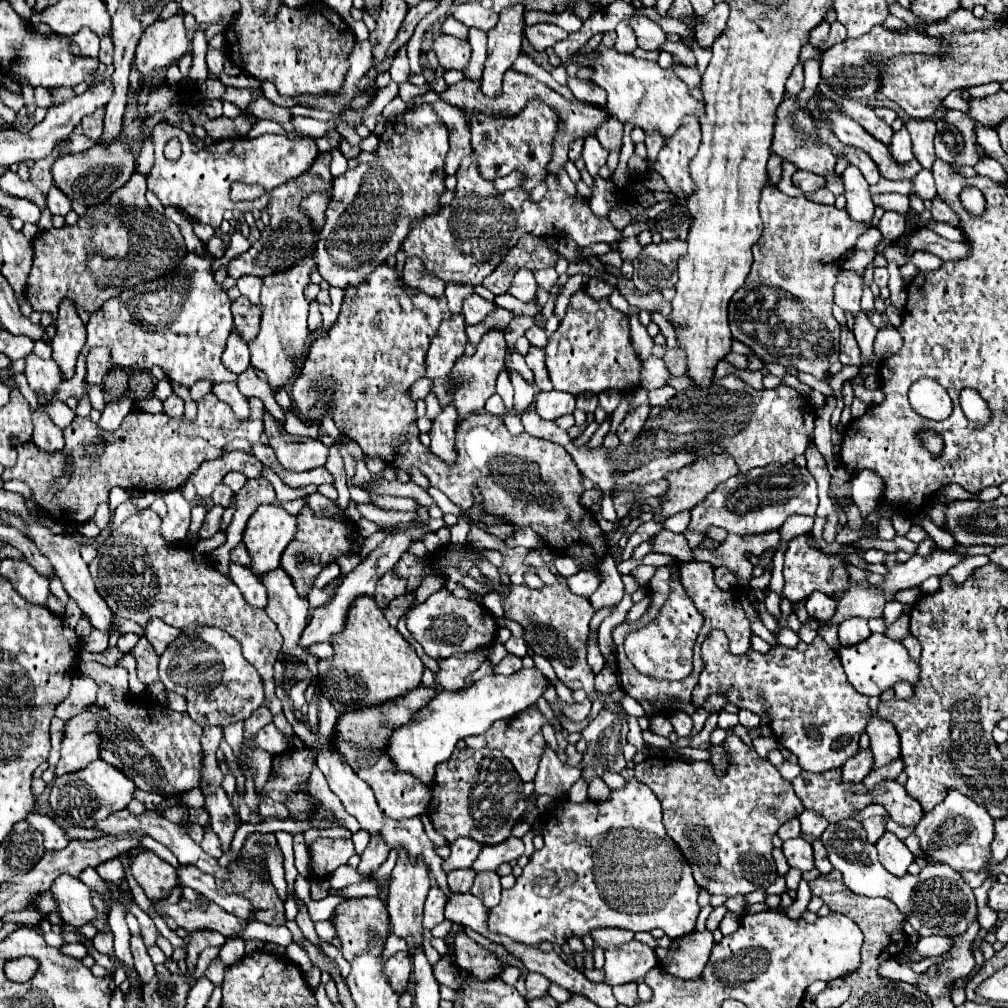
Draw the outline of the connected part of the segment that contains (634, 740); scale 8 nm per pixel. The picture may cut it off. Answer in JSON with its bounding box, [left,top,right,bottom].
[626,715,644,751]

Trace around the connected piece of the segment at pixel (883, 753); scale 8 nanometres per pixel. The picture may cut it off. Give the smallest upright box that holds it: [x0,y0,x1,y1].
[866,697,900,767]

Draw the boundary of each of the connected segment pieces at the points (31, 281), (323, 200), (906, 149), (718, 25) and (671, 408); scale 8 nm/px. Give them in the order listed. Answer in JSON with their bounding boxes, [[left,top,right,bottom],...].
[[26,173,186,321],[302,193,330,233],[888,127,912,161],[696,1,730,49],[522,375,814,497]]

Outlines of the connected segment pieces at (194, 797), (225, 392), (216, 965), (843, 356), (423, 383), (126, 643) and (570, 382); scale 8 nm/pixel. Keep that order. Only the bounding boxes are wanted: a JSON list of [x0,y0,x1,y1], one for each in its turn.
[[182,787,204,809],[212,383,250,419],[205,957,226,986],[840,327,862,367],[410,377,431,401],[117,633,139,653],[546,291,642,393]]

